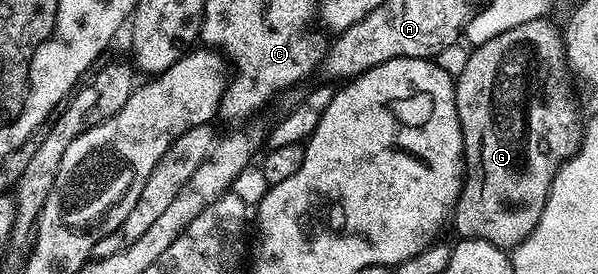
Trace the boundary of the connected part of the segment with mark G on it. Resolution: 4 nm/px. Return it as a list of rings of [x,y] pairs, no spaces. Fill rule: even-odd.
[[[547,19],[521,23],[521,27],[513,27],[509,31],[497,35],[489,41],[472,48],[467,54],[465,71],[454,78],[455,102],[457,103],[457,115],[461,123],[461,135],[463,136],[463,163],[465,166],[465,176],[463,178],[463,189],[459,193],[459,198],[453,210],[453,225],[459,232],[458,236],[463,239],[474,239],[476,241],[488,241],[504,251],[517,246],[531,234],[533,227],[545,217],[545,199],[551,190],[551,184],[560,166],[572,157],[580,142],[581,119],[575,114],[573,106],[567,102],[567,97],[561,90],[555,89],[555,81],[551,76],[555,73],[555,68],[561,65],[563,57],[563,38],[558,28],[554,29]]]

